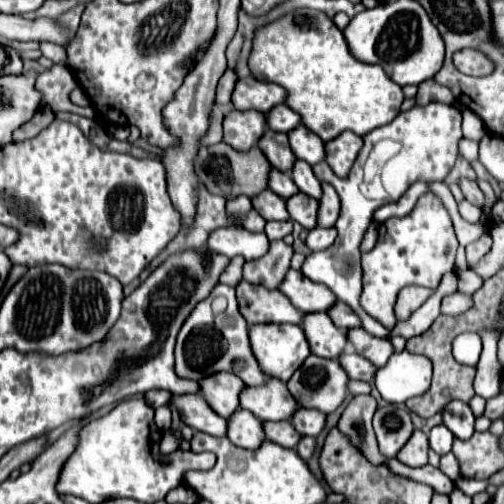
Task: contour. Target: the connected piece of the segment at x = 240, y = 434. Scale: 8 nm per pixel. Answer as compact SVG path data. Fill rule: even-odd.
M237 409L229 419L227 419L227 439L243 449L257 449L265 435L261 431L261 421L253 417L249 411Z

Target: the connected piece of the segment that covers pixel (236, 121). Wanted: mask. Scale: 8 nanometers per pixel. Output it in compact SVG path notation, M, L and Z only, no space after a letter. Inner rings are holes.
M227 111L223 119L223 141L237 151L249 151L265 131L265 115L261 111Z

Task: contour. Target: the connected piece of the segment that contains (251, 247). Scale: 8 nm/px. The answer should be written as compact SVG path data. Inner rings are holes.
M229 225L211 231L207 247L227 257L241 255L245 259L259 259L269 249L269 239L265 233L251 233L247 229L237 229Z

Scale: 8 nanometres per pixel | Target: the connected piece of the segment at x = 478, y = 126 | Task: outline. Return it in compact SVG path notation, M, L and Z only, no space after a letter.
M465 111L463 113L463 137L479 141L483 137L483 131L485 131L483 119L473 111Z

